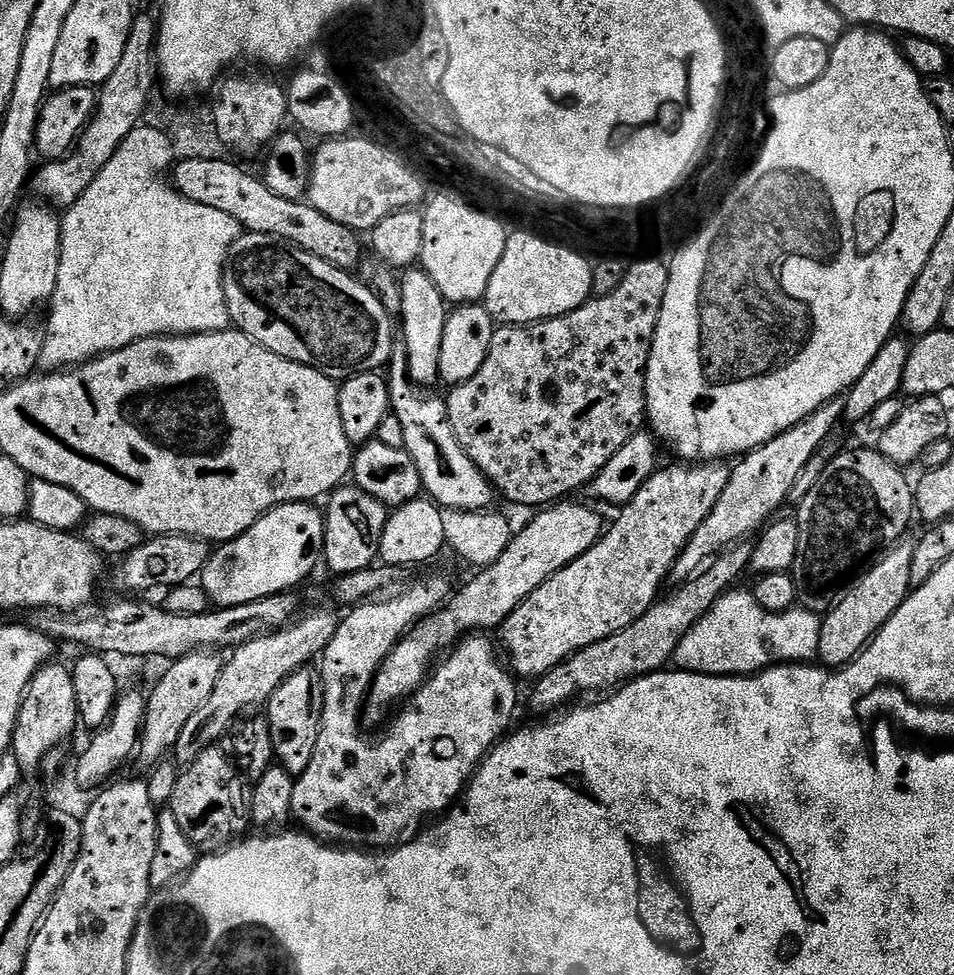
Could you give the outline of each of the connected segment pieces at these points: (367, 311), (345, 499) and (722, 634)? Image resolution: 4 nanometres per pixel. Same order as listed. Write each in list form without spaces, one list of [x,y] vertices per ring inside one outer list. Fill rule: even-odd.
[[[245,231],[230,246],[228,260],[224,263],[226,306],[228,307],[232,324],[239,331],[246,333],[254,342],[261,344],[266,350],[270,350],[290,362],[298,362],[299,364],[310,366],[314,370],[326,374],[331,380],[343,382],[363,372],[380,372],[391,361],[394,351],[394,345],[392,345],[392,332],[394,336],[393,317],[385,310],[383,302],[380,301],[375,291],[369,285],[367,288],[362,281],[355,280],[356,278],[353,273],[343,272],[338,266],[330,266],[330,262],[326,262],[322,258],[314,258],[314,254],[310,254],[301,248],[295,248],[293,244],[285,244],[275,238],[269,238],[266,234]]]
[[[341,486],[327,497],[328,508],[324,512],[324,550],[323,563],[328,563],[328,568],[333,572],[333,577],[339,578],[347,572],[357,572],[373,567],[380,554],[380,539],[382,530],[388,521],[389,509],[385,508],[378,498],[370,498],[361,488],[355,486]]]
[[[751,591],[728,592],[692,627],[676,648],[674,664],[681,672],[700,672],[704,676],[751,676],[774,664],[806,664],[818,657],[821,617],[809,608],[797,606],[785,612],[762,610]]]

